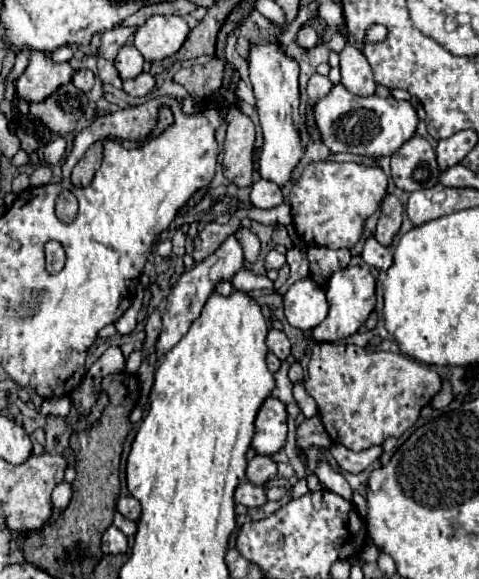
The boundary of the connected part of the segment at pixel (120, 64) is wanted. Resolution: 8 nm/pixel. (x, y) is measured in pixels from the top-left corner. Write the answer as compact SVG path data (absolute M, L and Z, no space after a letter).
M125 45L125 47L119 51L119 55L115 57L115 67L117 67L119 77L121 77L123 81L135 79L137 75L141 75L143 63L145 63L143 55L141 55L133 45Z

